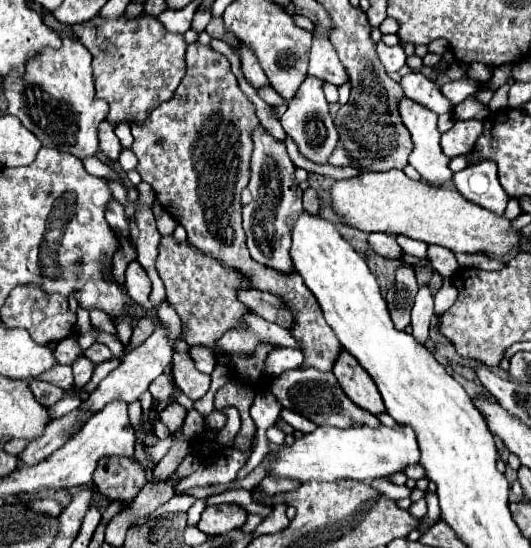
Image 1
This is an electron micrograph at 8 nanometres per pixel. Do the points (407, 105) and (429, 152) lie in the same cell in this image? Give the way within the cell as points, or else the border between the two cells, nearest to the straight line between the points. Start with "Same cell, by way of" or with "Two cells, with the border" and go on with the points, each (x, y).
Same cell, by way of (415, 125)

